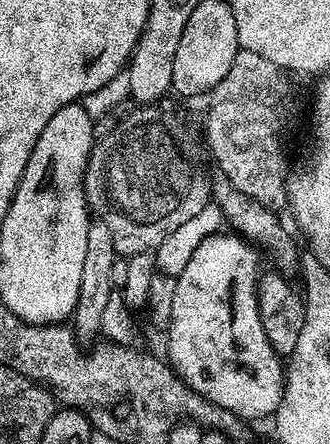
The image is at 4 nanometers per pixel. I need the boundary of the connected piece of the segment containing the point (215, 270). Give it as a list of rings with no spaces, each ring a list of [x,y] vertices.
[[[207,234],[188,266],[175,277],[172,316],[165,328],[165,356],[197,394],[254,422],[274,417],[283,397],[285,364],[273,350],[261,322],[256,249],[240,235],[228,235]]]

